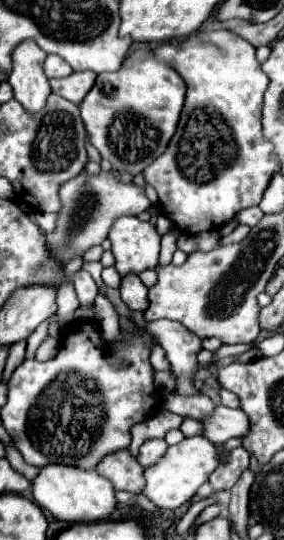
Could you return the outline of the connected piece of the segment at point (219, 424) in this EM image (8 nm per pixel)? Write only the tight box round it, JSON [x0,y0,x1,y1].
[203,405,249,443]

